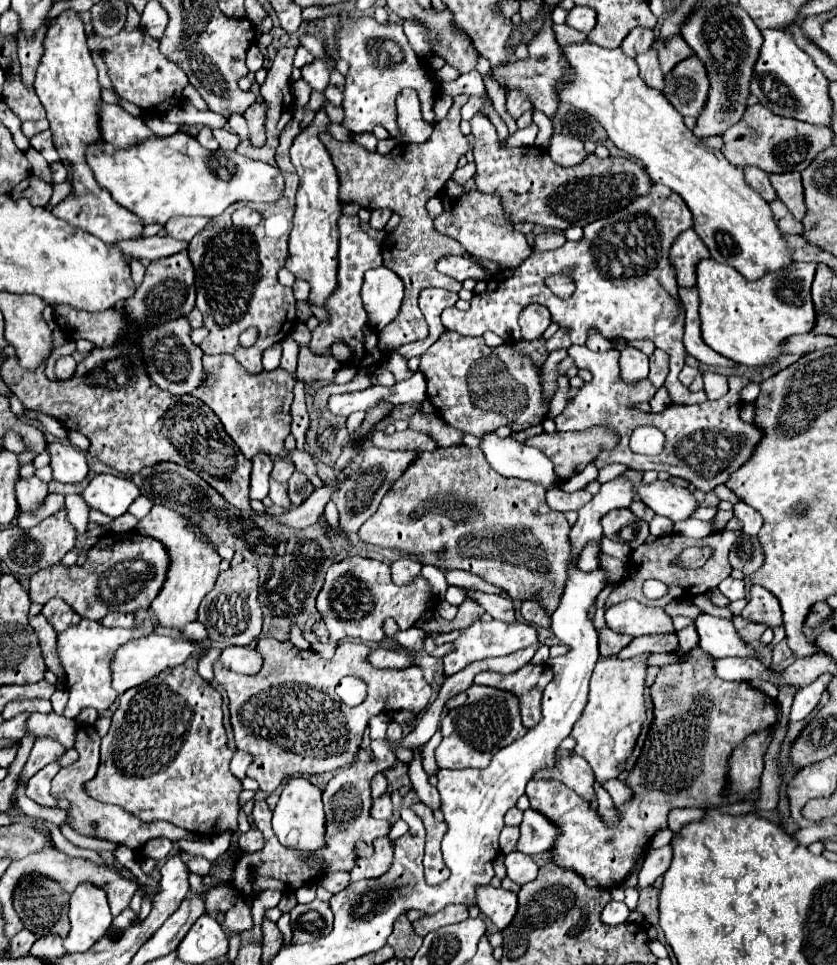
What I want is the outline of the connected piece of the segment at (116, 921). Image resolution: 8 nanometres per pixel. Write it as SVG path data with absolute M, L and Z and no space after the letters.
M127 908L127 910L123 910L119 916L115 916L115 918L113 918L111 928L115 928L115 930L125 930L125 928L129 928L129 926L131 926L133 918L135 918L133 910L131 910L131 908Z

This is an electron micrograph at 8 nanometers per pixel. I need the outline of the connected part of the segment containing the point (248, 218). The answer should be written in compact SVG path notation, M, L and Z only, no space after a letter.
M239 208L233 212L233 224L241 226L241 228L249 228L255 226L257 222L261 222L261 212L253 210L253 208Z

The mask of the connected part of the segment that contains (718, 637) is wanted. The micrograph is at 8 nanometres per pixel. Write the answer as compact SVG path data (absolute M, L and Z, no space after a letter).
M703 612L695 618L695 626L699 632L699 648L705 650L707 654L715 658L723 658L723 656L751 658L753 656L753 648L739 638L731 620L717 618Z

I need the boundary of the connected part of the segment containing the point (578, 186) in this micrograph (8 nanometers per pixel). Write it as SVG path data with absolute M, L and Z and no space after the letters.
M477 112L471 118L471 134L475 136L473 154L475 154L475 184L481 194L497 194L501 198L501 206L505 210L505 218L509 222L533 222L545 228L553 230L565 230L571 226L587 226L589 222L595 222L599 218L605 218L609 214L615 214L617 210L623 210L625 206L633 204L637 198L649 194L653 182L649 180L649 174L643 166L637 162L625 158L625 156L611 156L611 158L597 158L595 154L587 156L577 166L557 166L549 158L549 154L543 148L537 146L523 146L523 148L499 148L499 138L495 126L485 118L481 112Z

